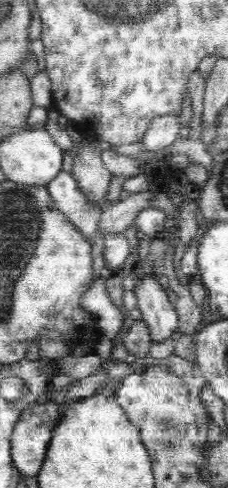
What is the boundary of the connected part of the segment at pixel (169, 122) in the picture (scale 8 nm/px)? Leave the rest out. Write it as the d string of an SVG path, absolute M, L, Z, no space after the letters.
M178 115L156 117L143 135L144 149L155 152L166 149L180 137L180 128Z

